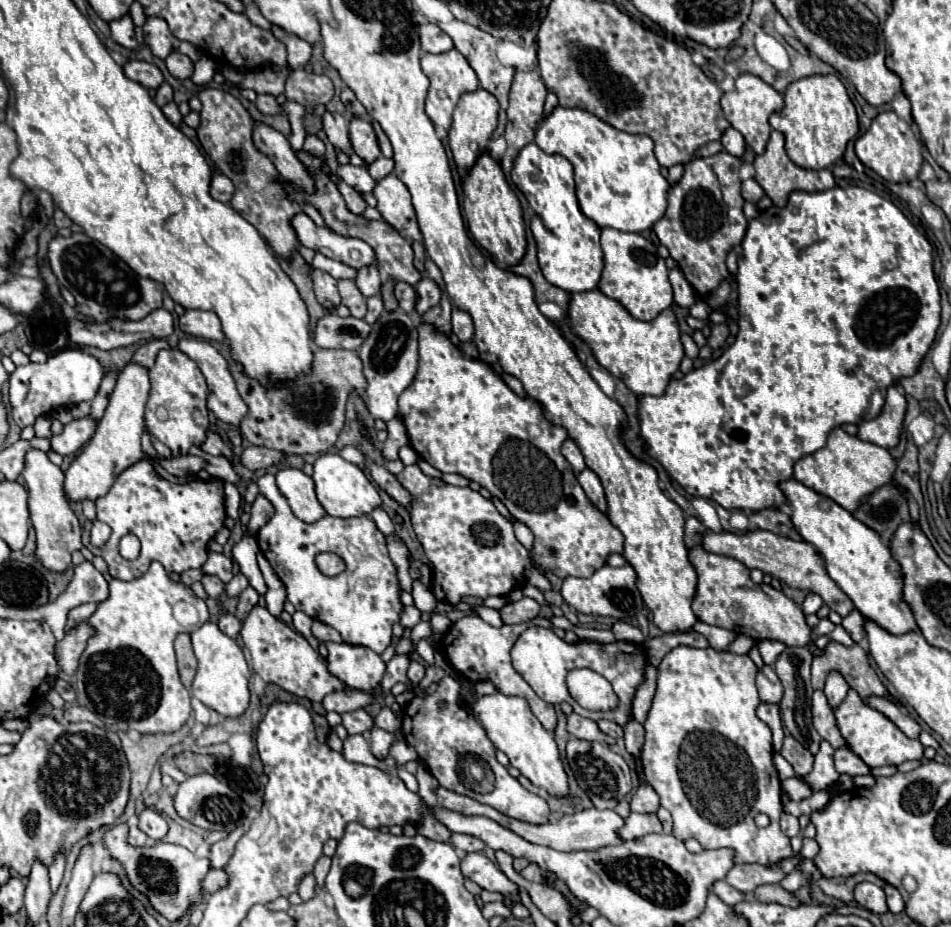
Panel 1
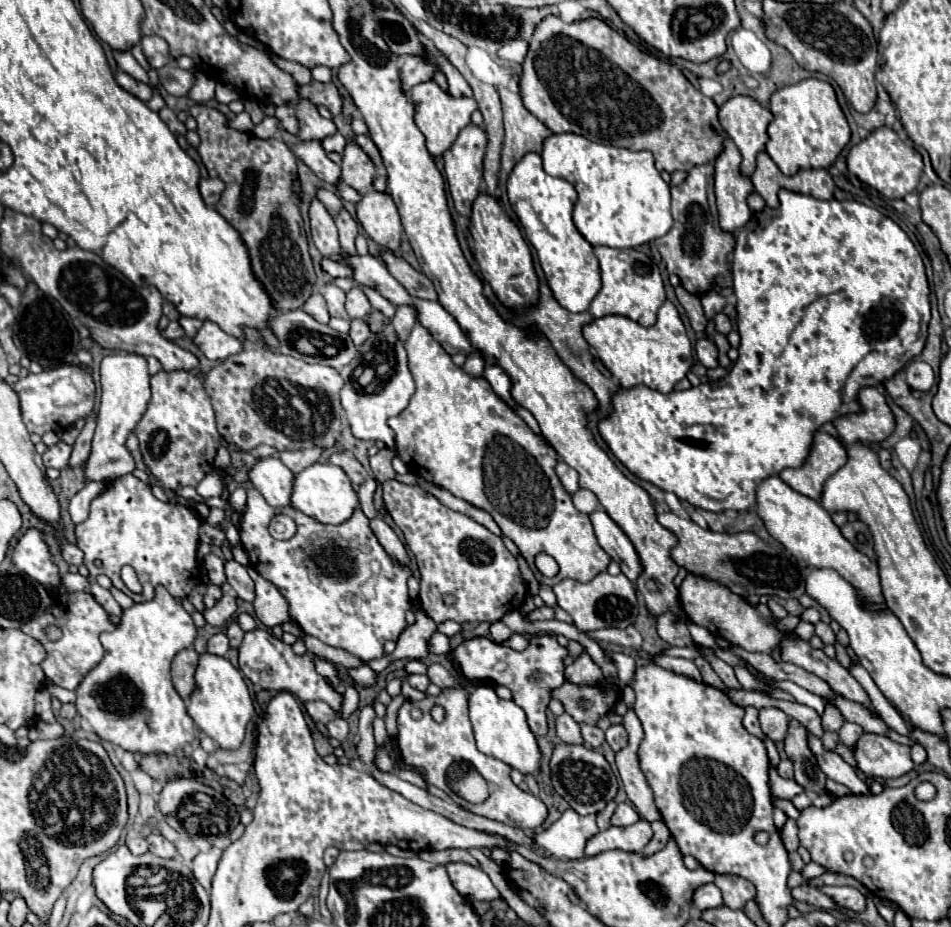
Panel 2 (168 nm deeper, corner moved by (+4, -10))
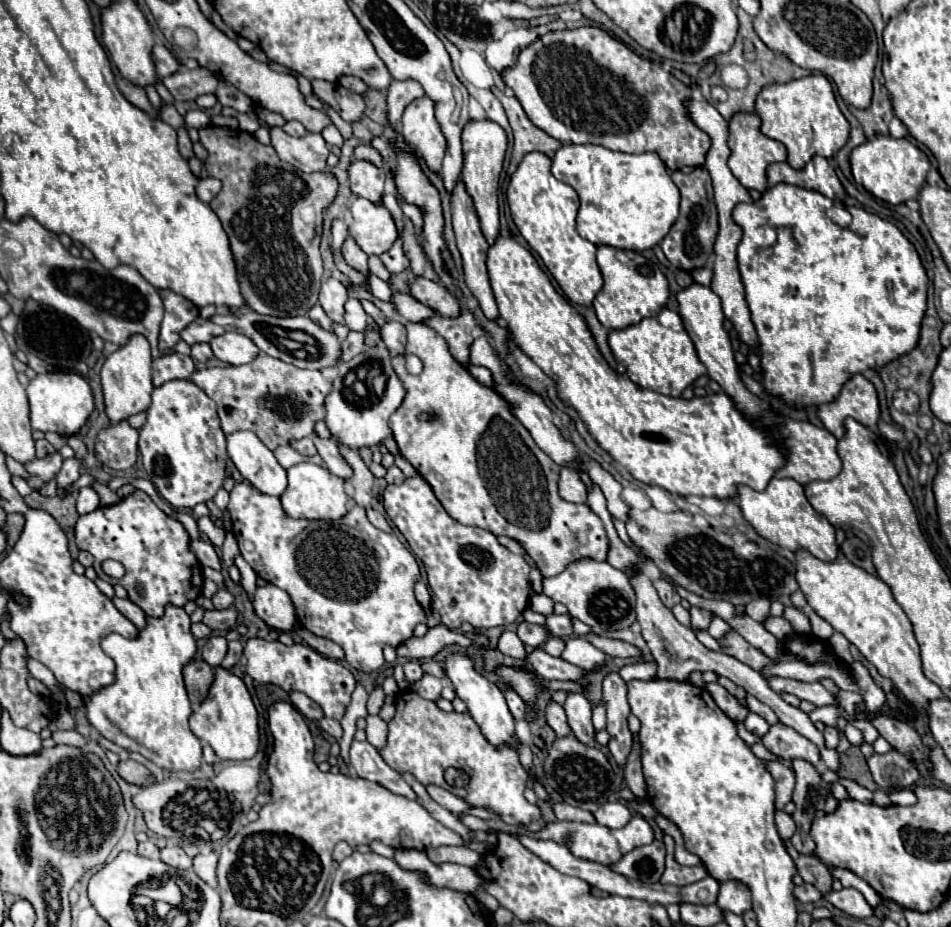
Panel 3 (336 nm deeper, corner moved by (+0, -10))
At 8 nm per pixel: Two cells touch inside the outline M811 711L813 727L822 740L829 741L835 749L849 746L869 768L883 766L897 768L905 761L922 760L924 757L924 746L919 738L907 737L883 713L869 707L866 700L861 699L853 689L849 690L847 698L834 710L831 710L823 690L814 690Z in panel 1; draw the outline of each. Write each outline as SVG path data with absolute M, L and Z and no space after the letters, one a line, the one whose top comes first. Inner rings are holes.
M853 689L849 690L847 698L844 699L841 705L834 709L834 714L841 735L847 741L847 746L869 768L883 766L897 768L899 764L905 761L922 760L924 757L924 746L919 738L911 739L907 737L883 713L869 707L866 700L861 699L860 695Z
M814 690L811 711L813 727L822 740L829 741L835 749L847 746L847 741L837 725L834 710L831 710L823 690Z

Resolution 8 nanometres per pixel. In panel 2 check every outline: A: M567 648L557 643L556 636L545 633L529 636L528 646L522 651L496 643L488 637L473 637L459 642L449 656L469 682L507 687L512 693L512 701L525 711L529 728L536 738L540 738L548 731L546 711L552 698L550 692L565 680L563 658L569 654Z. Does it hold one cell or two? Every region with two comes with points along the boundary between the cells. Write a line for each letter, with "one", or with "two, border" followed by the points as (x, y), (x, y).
A: one

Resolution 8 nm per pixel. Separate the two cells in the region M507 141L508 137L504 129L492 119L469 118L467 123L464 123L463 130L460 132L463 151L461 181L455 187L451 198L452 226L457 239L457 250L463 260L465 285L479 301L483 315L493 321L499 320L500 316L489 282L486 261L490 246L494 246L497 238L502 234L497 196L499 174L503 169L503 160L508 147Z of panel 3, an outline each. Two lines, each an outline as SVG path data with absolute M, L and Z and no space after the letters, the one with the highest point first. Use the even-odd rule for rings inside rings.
M471 119L464 123L460 132L460 142L462 142L463 166L460 180L463 182L464 190L467 191L468 198L471 198L472 210L479 219L480 230L483 238L487 240L489 246L494 246L497 238L502 234L499 222L498 211L498 183L499 174L503 169L503 160L507 151L508 137L502 127L494 120Z
M462 181L455 187L453 197L451 198L451 211L453 216L453 231L455 233L455 239L457 239L457 250L463 260L462 269L463 274L465 274L465 285L469 288L469 291L473 293L473 297L479 301L478 304L479 307L481 307L481 311L483 311L483 315L485 315L487 319L493 319L493 321L499 320L498 306L495 302L495 297L489 282L488 269L486 267L487 253L490 246L487 244L487 240L483 238L479 219L476 218L475 211L472 210L471 198L468 198Z

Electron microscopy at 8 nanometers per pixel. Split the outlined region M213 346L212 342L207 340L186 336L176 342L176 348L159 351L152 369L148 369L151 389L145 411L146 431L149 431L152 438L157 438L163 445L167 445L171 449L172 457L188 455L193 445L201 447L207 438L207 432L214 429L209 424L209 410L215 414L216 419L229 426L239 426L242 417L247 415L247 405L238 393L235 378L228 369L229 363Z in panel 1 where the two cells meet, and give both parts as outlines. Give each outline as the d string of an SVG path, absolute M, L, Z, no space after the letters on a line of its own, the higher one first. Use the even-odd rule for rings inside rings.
M186 336L176 342L176 349L195 361L204 375L208 388L208 409L215 414L216 419L224 421L229 426L239 426L242 417L247 415L247 405L238 393L235 378L231 376L230 369L228 369L228 361L213 346L212 342L193 336Z
M176 348L159 351L155 364L149 370L151 389L146 404L146 431L169 447L172 457L188 455L189 449L201 447L207 432L214 429L209 424L207 407L208 388L199 366Z

